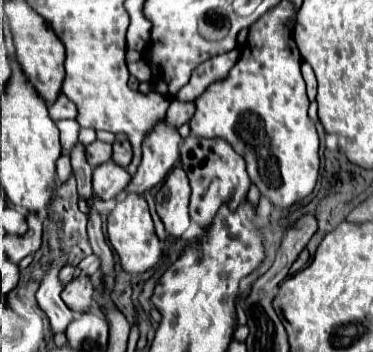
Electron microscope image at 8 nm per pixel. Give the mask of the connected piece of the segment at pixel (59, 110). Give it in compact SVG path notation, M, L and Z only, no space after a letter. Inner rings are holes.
M62 94L62 98L58 98L56 104L51 105L48 110L54 122L58 122L58 118L60 118L60 120L75 119L77 116L75 104L73 102L68 102L68 98L64 98L64 94ZM66 114L68 114L68 116L66 116Z

